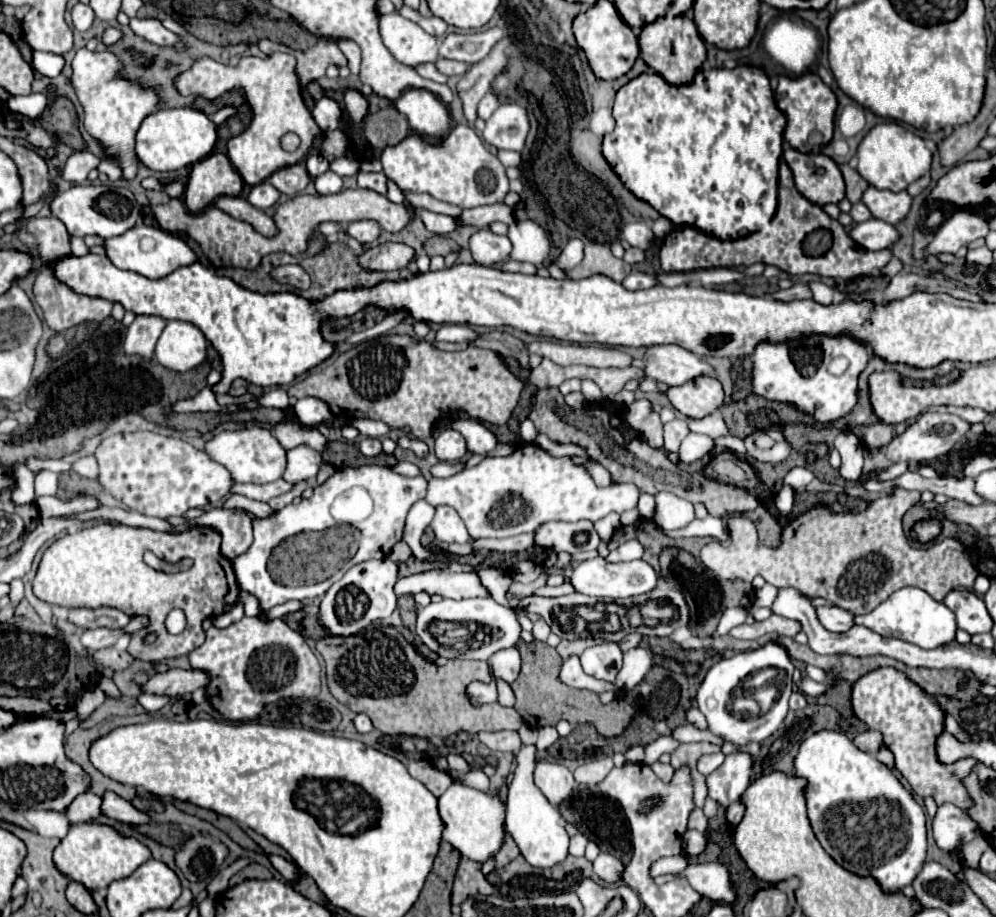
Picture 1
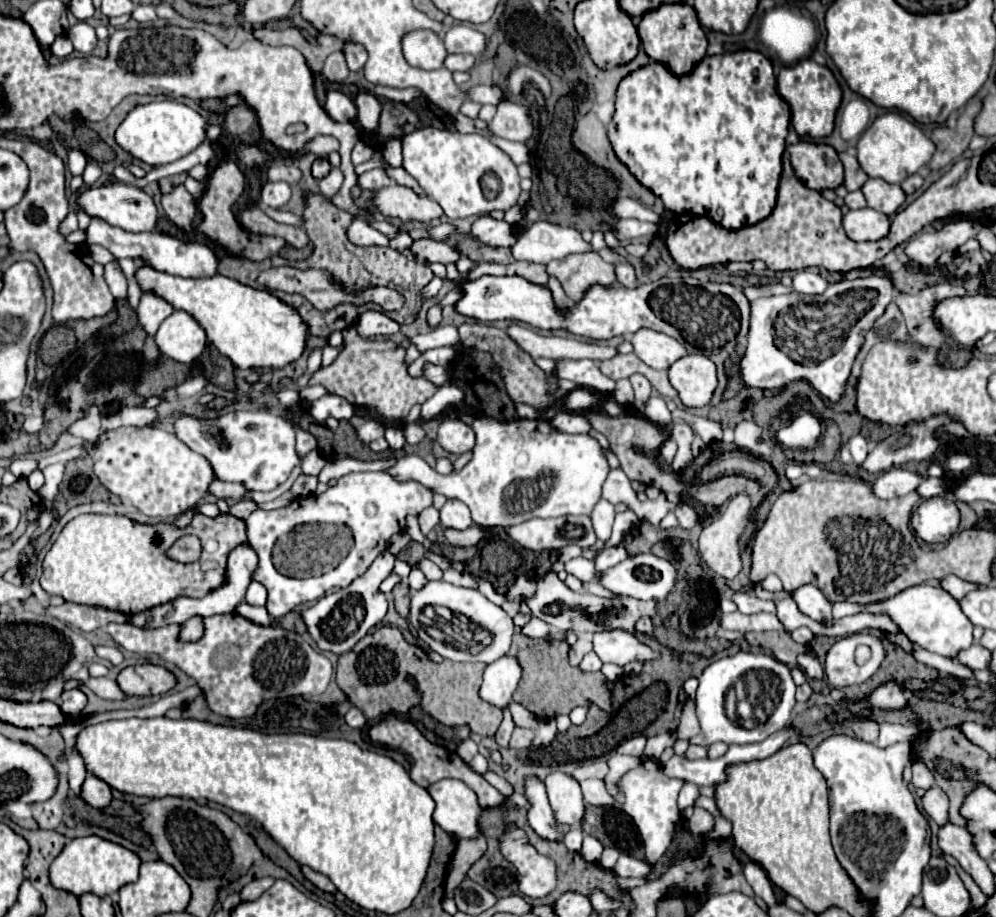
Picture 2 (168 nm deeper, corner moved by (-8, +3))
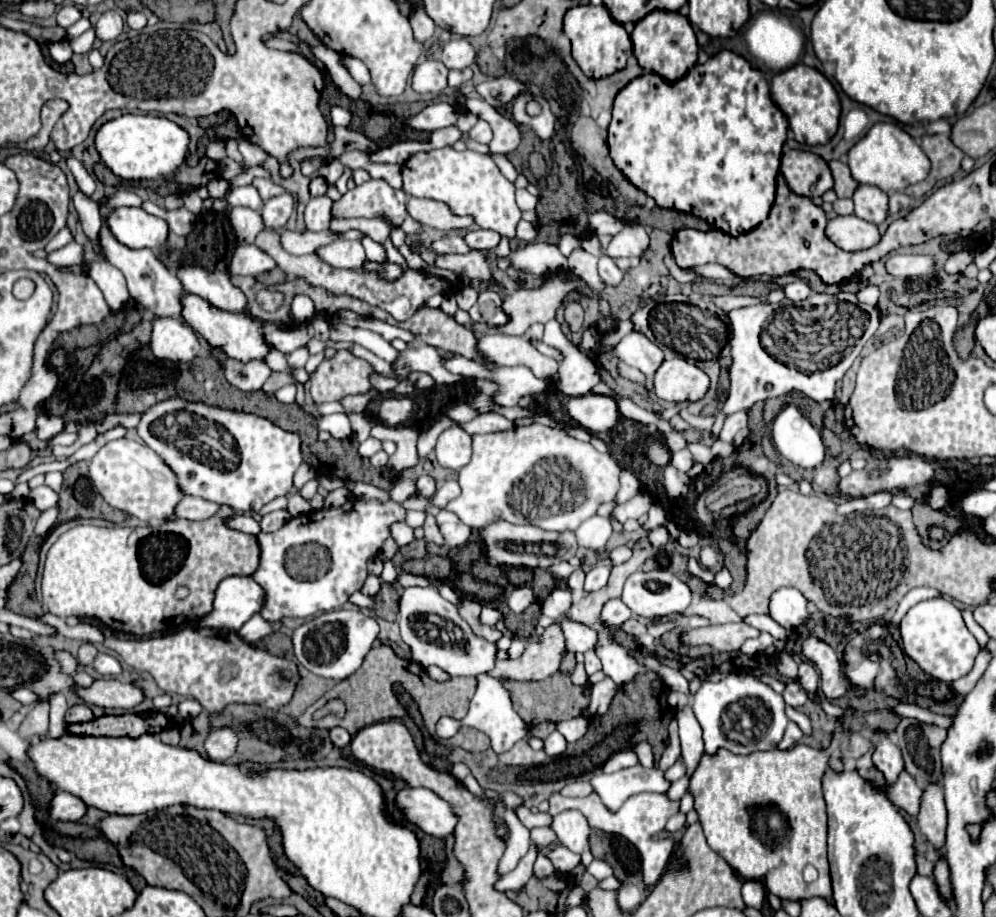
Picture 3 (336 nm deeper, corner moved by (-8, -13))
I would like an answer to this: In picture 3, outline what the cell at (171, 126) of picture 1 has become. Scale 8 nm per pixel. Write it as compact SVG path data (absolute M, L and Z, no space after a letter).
M124 114L106 122L96 134L96 148L102 162L124 180L154 180L176 172L188 156L190 134L162 116Z

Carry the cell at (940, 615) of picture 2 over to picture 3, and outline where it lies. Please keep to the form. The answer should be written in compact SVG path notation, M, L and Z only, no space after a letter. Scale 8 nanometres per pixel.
M934 598L918 602L908 610L902 620L902 646L904 652L934 680L952 684L972 670L974 658L980 650L976 638L966 628L960 610L948 598Z

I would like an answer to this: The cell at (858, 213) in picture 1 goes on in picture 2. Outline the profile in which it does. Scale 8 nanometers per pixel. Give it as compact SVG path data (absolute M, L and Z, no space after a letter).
M858 190L858 192L848 192L846 198L844 198L844 204L848 208L864 208L866 200L864 200L864 194Z

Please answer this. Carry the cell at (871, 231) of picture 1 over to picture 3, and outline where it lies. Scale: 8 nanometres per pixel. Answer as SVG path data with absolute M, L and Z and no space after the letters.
M838 216L834 220L828 220L826 236L846 252L868 250L882 238L876 224L866 222L858 216Z

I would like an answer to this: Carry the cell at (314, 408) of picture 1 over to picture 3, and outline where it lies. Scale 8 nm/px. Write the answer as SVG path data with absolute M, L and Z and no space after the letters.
M328 414L318 420L318 428L330 432L334 438L350 438L352 428L350 428L350 418L346 414Z

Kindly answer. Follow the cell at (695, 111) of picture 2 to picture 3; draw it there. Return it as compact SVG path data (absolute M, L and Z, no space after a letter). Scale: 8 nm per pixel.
M724 50L706 64L696 64L674 84L654 74L642 74L622 88L614 100L608 146L628 182L654 198L660 208L698 216L714 230L740 236L754 230L772 208L786 132L788 120L770 98L764 74L746 58Z

